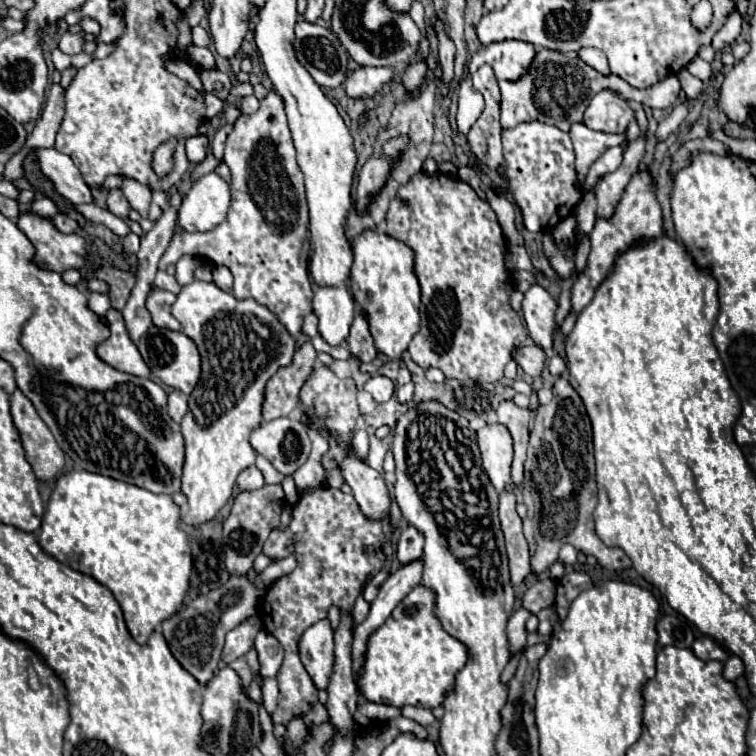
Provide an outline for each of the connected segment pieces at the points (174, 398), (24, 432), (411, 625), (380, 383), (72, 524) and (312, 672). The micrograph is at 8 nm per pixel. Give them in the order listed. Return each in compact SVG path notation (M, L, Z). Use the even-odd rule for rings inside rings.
M173 390L169 394L169 408L167 408L169 416L175 420L175 422L181 422L181 418L185 416L187 412L187 396L179 390Z
M19 390L11 394L11 416L21 434L25 456L35 470L39 480L53 480L63 472L65 454L55 444L55 438L41 416L35 412L35 406Z
M415 586L393 610L393 614L385 620L383 626L379 626L367 640L367 652L365 652L365 662L363 668L359 670L359 690L365 700L377 702L377 704L391 704L397 708L403 706L423 706L423 708L435 708L443 702L443 696L447 690L453 688L453 678L455 672L461 670L467 662L467 650L465 646L449 636L439 620L433 614L435 606L435 594L425 588L425 586Z
M375 374L375 376L371 376L365 382L365 388L363 390L369 392L377 404L383 404L383 402L387 402L393 396L393 388L395 386L393 386L393 382L389 378L385 378L381 374Z
M71 470L57 478L39 546L61 564L109 588L137 644L145 644L153 628L179 610L189 588L193 560L187 534L179 530L179 506L173 498L87 470Z
M327 618L307 628L299 642L299 656L317 688L327 688L333 668L333 628Z

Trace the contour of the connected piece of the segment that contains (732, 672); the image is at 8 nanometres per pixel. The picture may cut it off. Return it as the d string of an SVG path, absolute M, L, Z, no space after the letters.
M731 654L729 656L729 660L725 662L725 668L723 668L723 678L725 680L729 680L729 682L733 682L735 678L739 678L743 674L743 662L741 662L741 658L739 656L735 656L735 654Z

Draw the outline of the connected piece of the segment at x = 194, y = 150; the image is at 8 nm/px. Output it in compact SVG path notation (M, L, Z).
M193 136L185 142L185 150L187 150L187 158L193 164L201 164L207 158L209 152L209 140L207 136Z

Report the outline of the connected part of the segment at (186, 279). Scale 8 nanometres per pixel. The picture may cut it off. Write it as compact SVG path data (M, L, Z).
M185 255L176 263L175 278L179 285L184 286L194 280L194 271L198 267L196 258Z

